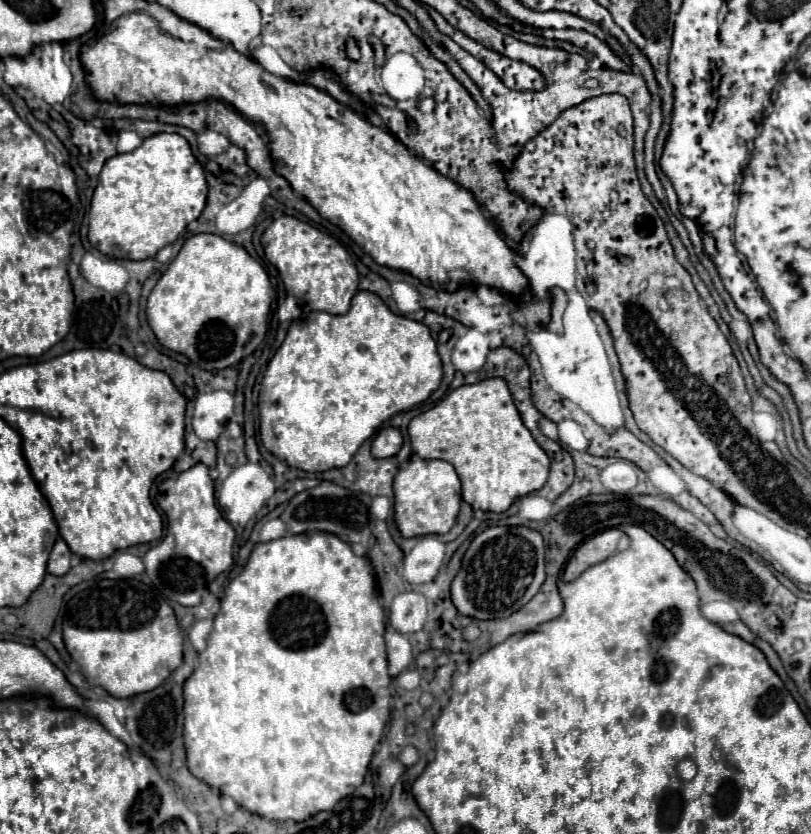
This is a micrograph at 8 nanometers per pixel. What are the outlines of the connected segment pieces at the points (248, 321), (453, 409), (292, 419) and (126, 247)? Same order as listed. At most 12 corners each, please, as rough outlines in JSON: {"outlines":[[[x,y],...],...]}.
{"outlines":[[[188,238],[146,302],[158,342],[222,370],[264,340],[264,268]],[[504,378],[412,418],[420,458],[446,460],[474,510],[540,490],[550,460]],[[356,292],[268,362],[259,436],[346,466],[440,386],[430,330]],[[186,138],[104,164],[88,240],[152,258],[206,206]]]}

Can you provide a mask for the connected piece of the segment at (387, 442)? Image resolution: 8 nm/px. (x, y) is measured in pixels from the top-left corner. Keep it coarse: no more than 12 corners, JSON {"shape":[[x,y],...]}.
{"shape":[[382,428],[372,440],[374,458],[390,458],[402,446],[396,428]]}

